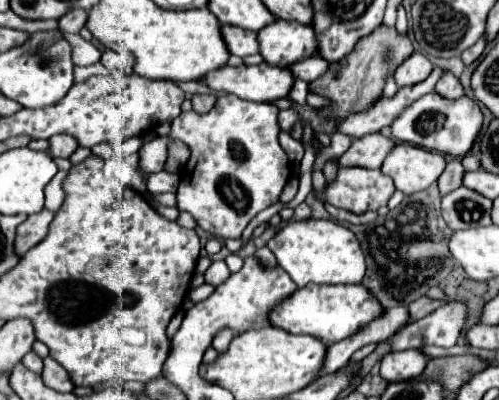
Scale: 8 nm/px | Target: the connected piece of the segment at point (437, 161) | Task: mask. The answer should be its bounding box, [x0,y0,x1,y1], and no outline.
[381,144,445,194]

